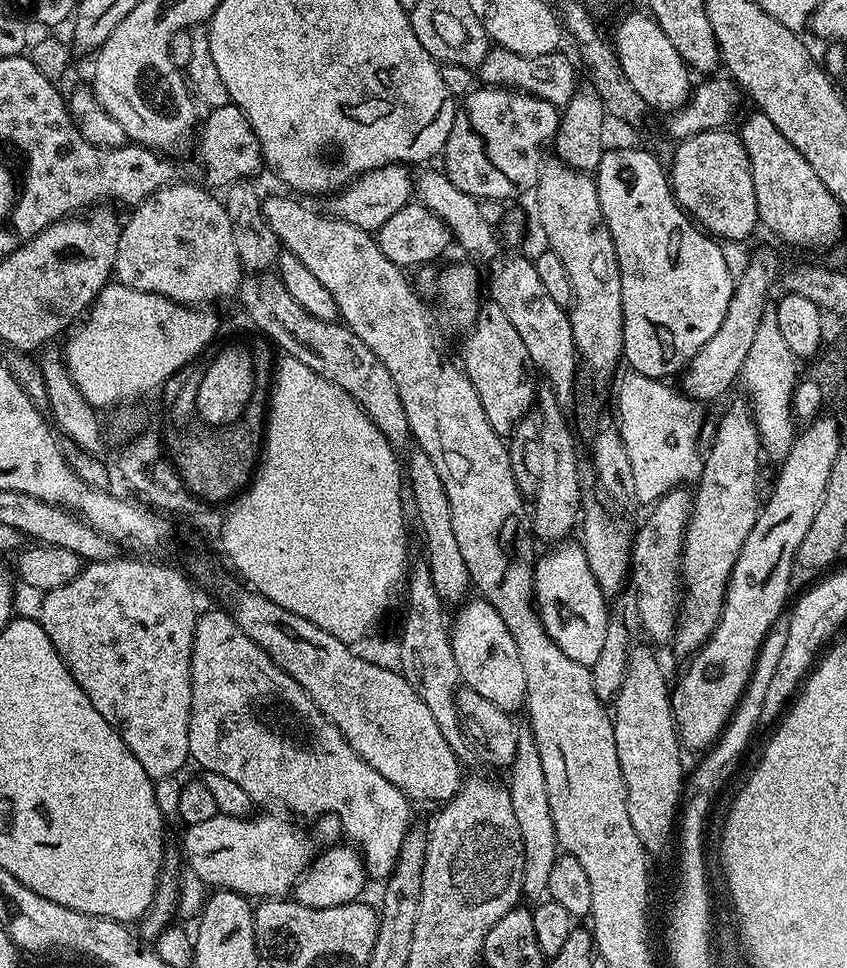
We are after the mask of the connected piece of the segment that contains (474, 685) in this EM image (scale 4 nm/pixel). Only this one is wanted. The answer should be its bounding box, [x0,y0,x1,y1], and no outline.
[450,599,526,714]

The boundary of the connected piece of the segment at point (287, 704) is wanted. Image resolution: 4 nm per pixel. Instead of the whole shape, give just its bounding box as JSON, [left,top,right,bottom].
[188,610,413,878]

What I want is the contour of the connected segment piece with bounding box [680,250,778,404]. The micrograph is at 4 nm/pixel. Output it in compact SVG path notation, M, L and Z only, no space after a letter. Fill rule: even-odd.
M768 250L756 253L748 262L741 276L735 279L736 286L732 291L730 305L726 310L726 318L718 328L714 338L706 342L695 358L689 362L681 373L681 391L696 403L707 404L726 393L730 386L741 377L740 372L745 364L750 347L754 344L754 337L758 332L758 325L762 314L768 307L768 292L776 278L778 270L777 258ZM768 300L768 301L767 301Z

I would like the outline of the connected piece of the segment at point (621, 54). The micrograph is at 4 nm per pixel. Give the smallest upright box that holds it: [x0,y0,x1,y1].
[614,11,694,114]

